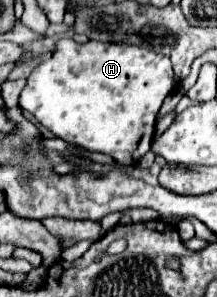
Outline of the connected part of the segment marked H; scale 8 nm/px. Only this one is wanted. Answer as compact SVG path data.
M63 39L56 44L51 57L41 61L31 71L21 93L19 107L29 111L39 121L39 125L47 127L55 137L73 145L73 157L81 157L79 151L85 149L89 153L105 153L119 165L135 165L149 151L157 113L165 97L176 85L171 61L163 53L123 43L101 43L95 40L78 43L73 39Z

